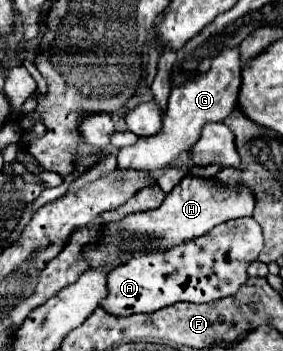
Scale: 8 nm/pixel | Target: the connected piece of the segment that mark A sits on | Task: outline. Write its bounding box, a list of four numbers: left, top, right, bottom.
[98,218,262,316]

